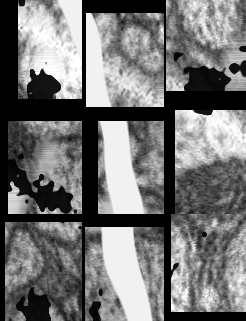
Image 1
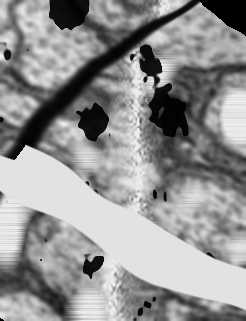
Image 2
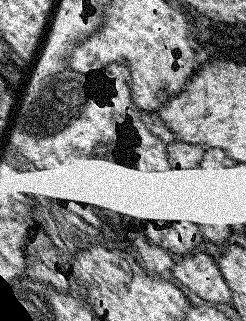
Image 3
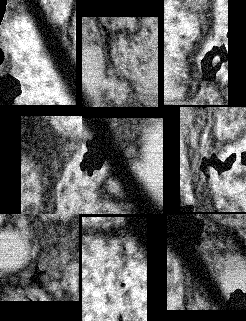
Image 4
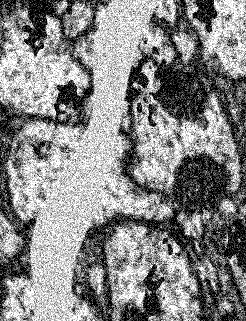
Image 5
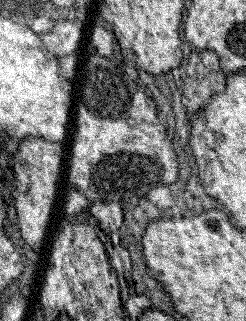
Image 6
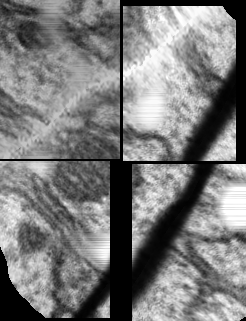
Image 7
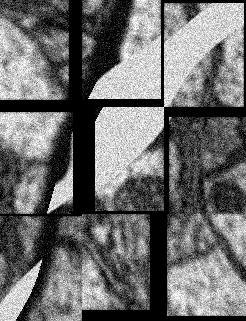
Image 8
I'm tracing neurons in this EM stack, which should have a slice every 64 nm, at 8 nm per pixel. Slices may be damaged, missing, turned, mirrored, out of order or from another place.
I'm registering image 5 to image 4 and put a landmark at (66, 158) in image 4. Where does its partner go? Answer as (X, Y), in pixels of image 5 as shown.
(13, 129)

